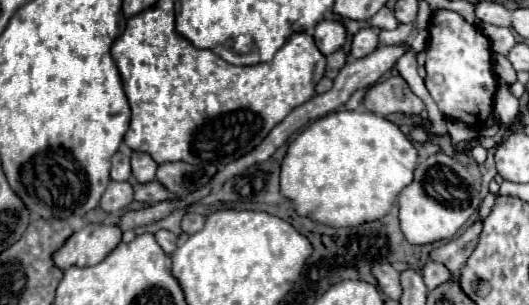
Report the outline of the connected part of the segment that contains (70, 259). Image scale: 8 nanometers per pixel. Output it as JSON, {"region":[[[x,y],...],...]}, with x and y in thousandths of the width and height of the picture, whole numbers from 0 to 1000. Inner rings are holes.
{"region":[[[164,734],[161,748],[146,754],[130,793],[108,833],[100,833],[100,852],[108,859],[108,879],[127,885],[130,872],[180,872],[187,866],[210,820],[221,813],[229,793],[229,748],[221,734]]]}

